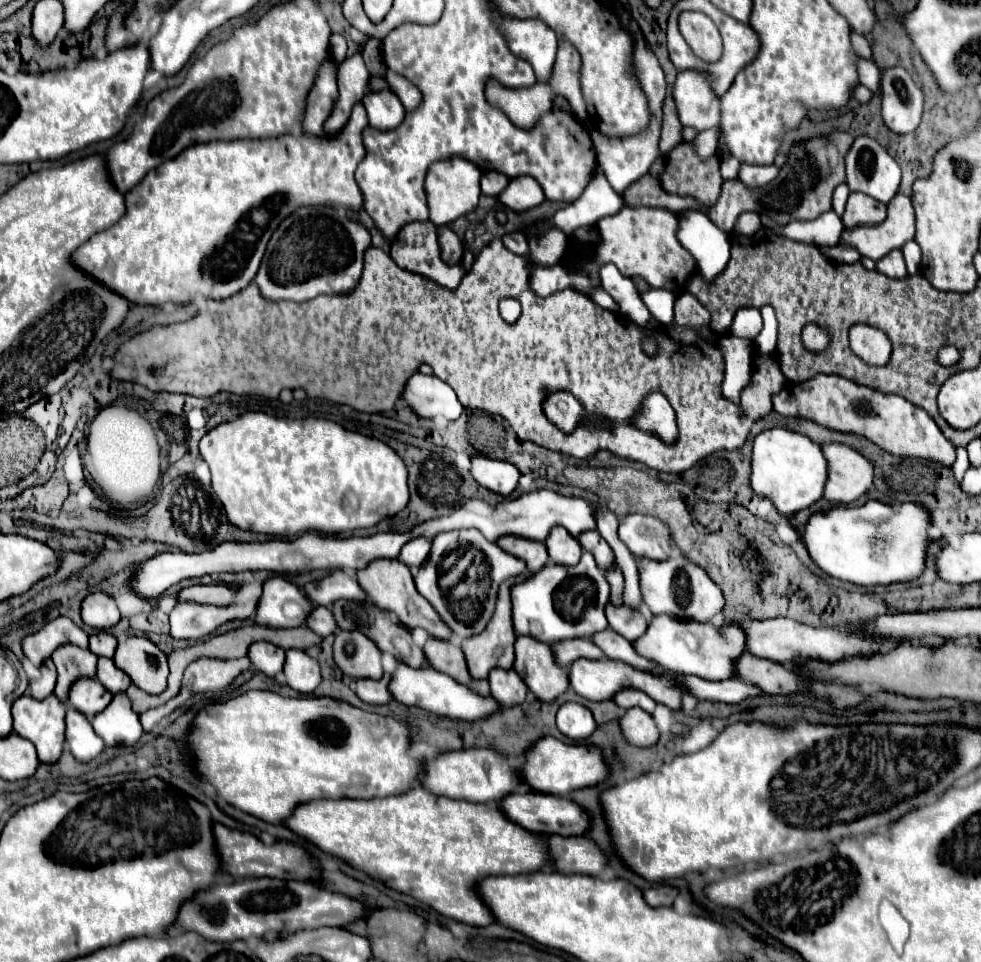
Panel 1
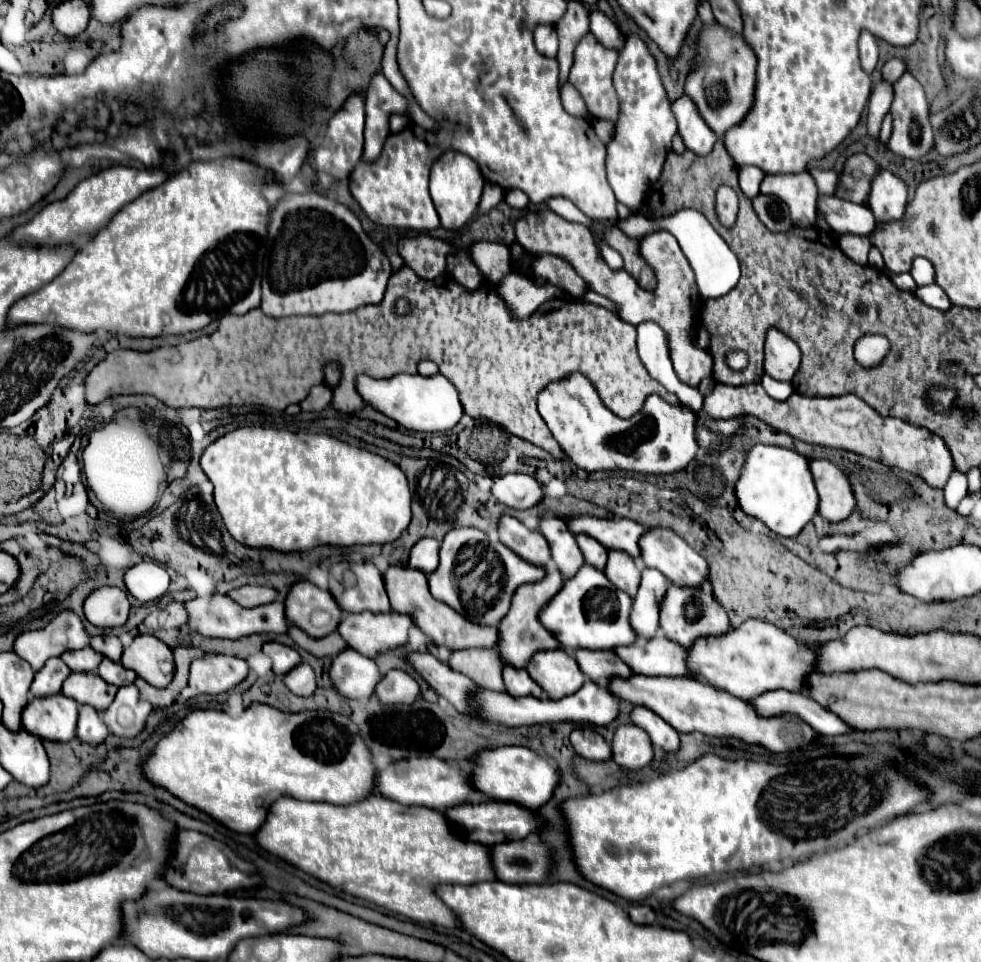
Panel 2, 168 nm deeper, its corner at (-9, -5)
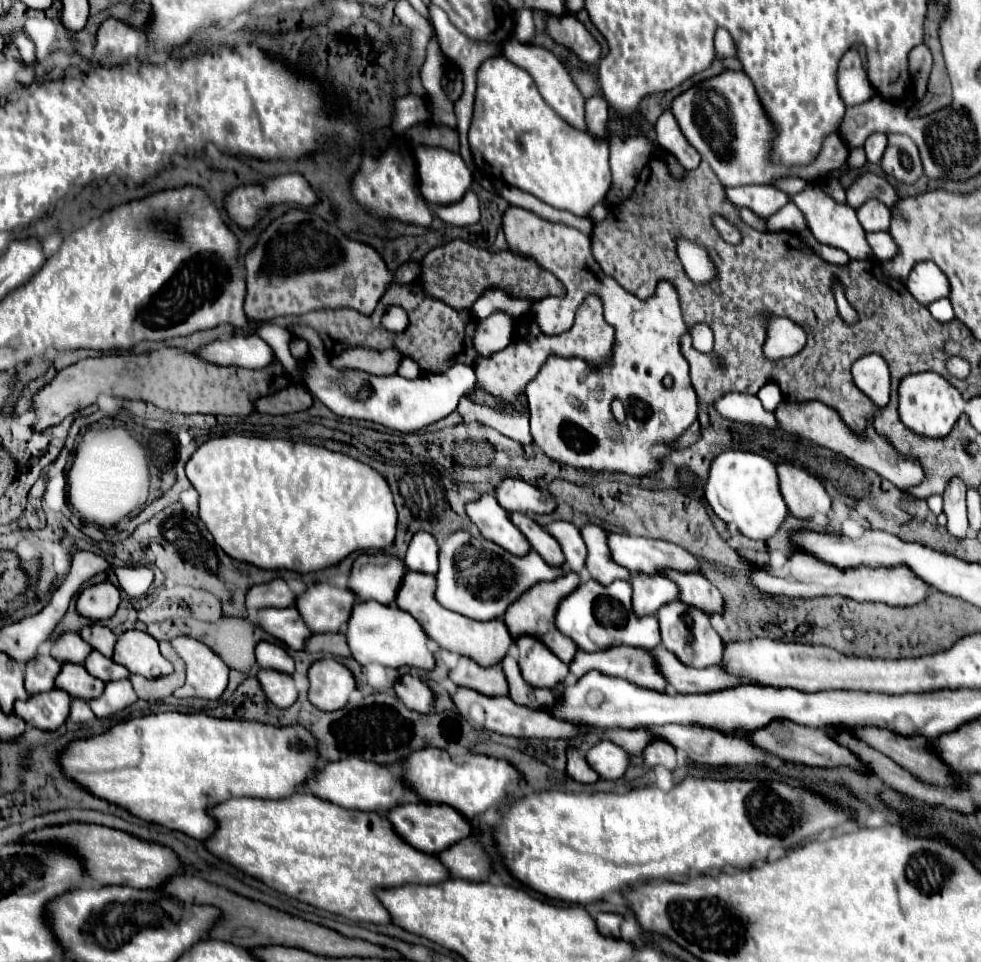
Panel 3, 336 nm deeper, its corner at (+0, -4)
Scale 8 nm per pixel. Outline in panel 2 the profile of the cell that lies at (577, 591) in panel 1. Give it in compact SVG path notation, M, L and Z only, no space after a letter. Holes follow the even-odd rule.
M585 563L573 579L567 579L559 593L539 611L539 621L559 641L567 653L577 649L615 649L619 645L631 645L637 637L629 625L631 599L627 593L615 589L607 581L605 573Z

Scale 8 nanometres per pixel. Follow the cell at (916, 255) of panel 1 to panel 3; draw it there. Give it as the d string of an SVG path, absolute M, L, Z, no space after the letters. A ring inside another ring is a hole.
M918 262L906 280L906 288L924 306L950 296L948 278L932 262Z

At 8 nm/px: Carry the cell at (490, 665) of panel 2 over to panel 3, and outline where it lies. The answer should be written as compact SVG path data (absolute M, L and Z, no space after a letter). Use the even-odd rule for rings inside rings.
M460 658L458 666L450 672L450 680L456 686L476 690L484 696L508 696L508 682L500 664L482 668L470 658Z

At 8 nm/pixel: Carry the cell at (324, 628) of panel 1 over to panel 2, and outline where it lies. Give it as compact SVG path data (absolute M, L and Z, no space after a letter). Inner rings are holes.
M349 613L337 625L337 633L349 647L363 655L375 657L381 651L395 649L407 641L413 621L399 613Z

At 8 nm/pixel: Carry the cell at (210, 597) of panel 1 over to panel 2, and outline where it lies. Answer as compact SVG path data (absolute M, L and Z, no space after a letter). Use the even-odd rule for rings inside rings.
M243 585L243 587L237 587L227 593L227 597L231 597L235 603L239 603L247 609L271 603L275 599L275 595L277 595L275 589L261 587L261 585Z

